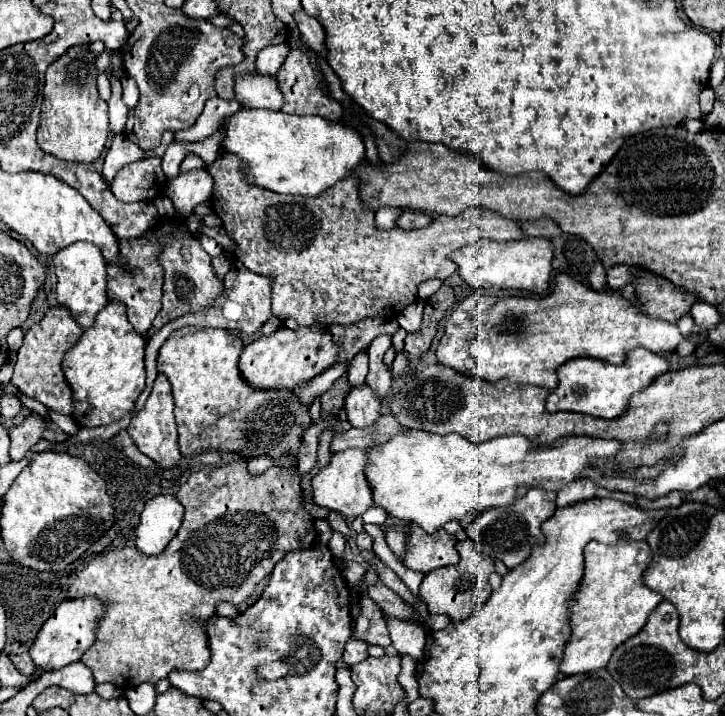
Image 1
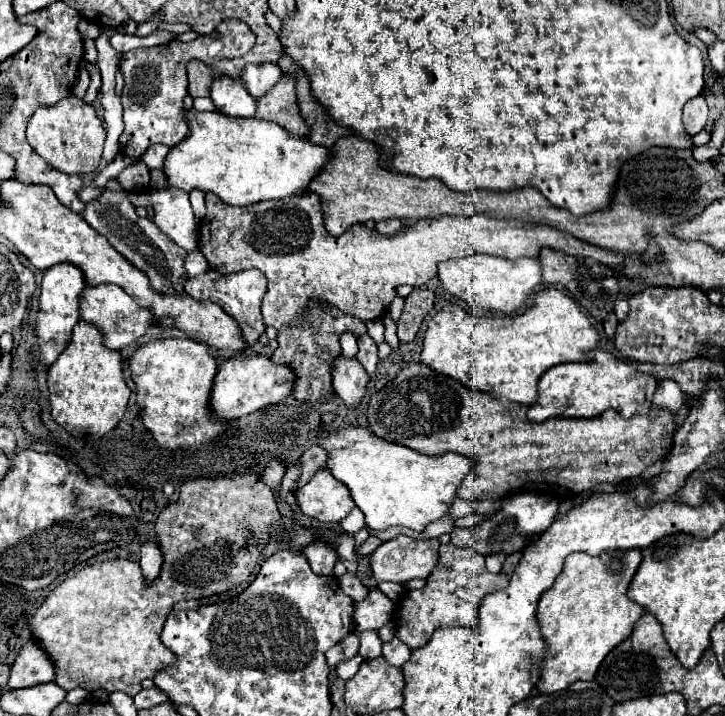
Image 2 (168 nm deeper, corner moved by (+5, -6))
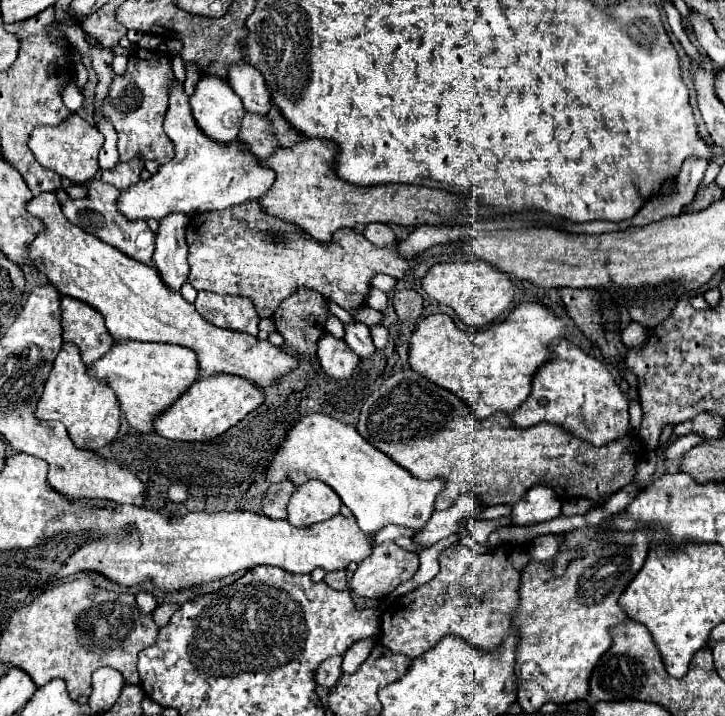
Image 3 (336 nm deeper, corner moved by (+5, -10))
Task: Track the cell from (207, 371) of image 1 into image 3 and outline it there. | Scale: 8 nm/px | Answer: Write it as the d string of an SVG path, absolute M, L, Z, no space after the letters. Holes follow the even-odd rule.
M121 342L113 346L101 360L91 364L89 374L107 382L115 390L123 416L133 428L153 434L153 420L171 408L199 378L199 360L193 350L183 346Z

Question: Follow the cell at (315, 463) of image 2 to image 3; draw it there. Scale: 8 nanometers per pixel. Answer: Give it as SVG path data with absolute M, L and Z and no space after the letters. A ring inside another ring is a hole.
M285 478L283 482L273 484L267 490L267 496L263 500L265 516L269 516L269 518L287 518L287 504L289 504L289 498L291 498L293 490L295 490L295 484L289 478Z

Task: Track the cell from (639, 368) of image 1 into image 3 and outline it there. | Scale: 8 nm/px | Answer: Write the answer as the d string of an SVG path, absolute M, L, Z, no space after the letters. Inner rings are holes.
M569 340L551 342L551 350L555 356L537 370L537 374L533 378L533 392L529 394L527 402L511 414L513 424L519 428L531 428L539 422L555 422L555 424L563 426L567 432L571 432L595 446L603 446L611 440L617 440L617 438L629 434L629 404L637 402L637 390L629 388L627 392L623 392L603 362L585 354L579 346L575 346Z

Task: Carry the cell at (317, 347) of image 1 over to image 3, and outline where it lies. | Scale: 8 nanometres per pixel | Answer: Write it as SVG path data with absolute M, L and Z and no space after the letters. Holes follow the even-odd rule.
M215 374L211 378L201 378L177 402L177 406L171 406L171 410L165 410L163 416L155 418L155 432L171 440L207 442L221 436L237 422L241 422L243 416L261 406L263 400L265 400L263 388L259 390L259 386L247 378L239 378L233 374Z

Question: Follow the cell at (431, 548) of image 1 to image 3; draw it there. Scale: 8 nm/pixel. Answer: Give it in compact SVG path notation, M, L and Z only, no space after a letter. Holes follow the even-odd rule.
M393 540L375 546L371 556L359 562L351 590L363 598L385 598L393 588L411 580L419 570L419 554L399 548Z

